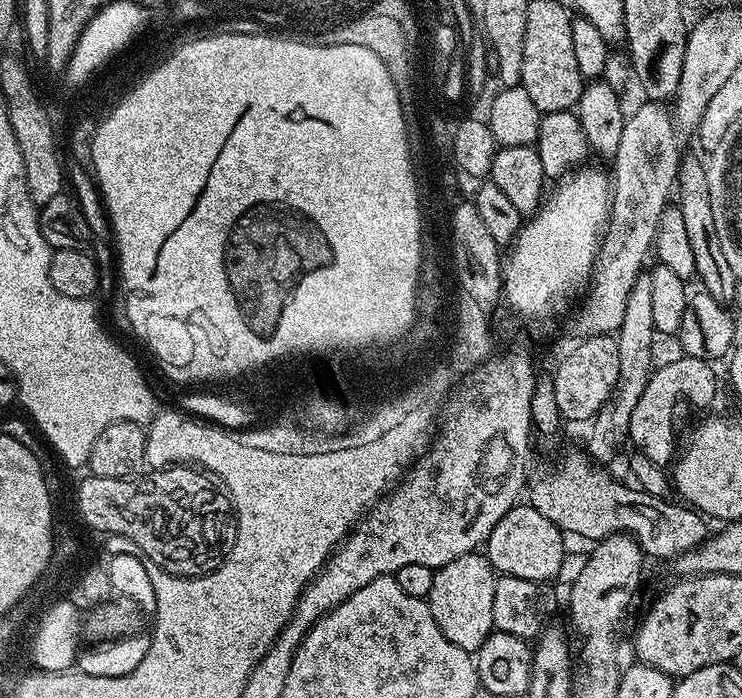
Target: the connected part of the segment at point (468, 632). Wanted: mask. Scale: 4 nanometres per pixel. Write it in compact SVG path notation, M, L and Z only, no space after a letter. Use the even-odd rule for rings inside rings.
M479 551L462 554L462 558L454 558L454 562L446 562L446 566L435 569L434 586L430 586L426 599L430 614L434 614L434 622L438 622L438 630L442 630L454 646L462 646L462 650L475 654L493 632L497 575L487 555Z

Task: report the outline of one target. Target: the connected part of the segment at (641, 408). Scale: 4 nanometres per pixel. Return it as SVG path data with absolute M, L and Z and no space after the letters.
M681 355L661 367L655 367L649 373L646 389L642 390L642 395L630 416L628 440L640 454L654 464L664 468L675 457L674 410L678 399L686 395L690 403L700 408L708 408L713 404L716 398L716 376L711 367L713 368L713 365L708 360Z

